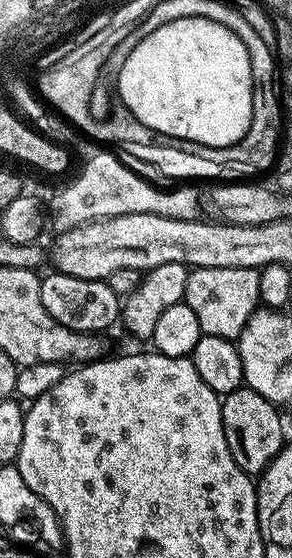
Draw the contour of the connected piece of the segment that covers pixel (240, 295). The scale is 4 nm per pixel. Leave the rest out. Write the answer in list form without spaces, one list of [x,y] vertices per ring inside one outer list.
[[[197,267],[188,270],[183,302],[193,309],[205,335],[238,340],[249,317],[260,306],[259,271],[256,269],[209,269]]]

